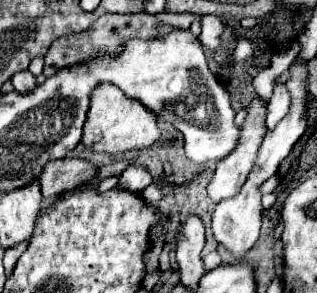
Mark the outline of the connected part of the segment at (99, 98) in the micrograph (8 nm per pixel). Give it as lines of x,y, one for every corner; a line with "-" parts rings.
99,83
89,101
87,121
83,127
81,143
97,153
123,153
131,149
151,147
159,139
161,131
157,127
157,117
153,111
145,109
143,103
137,99
127,97
117,85
113,83

